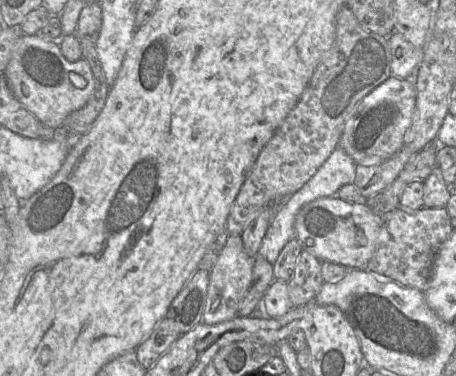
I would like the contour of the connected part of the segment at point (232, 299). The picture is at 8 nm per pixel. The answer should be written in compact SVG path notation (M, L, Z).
M229 235L216 263L209 272L203 324L215 325L238 316L240 302L252 285L253 262L254 258L244 250L241 235Z

